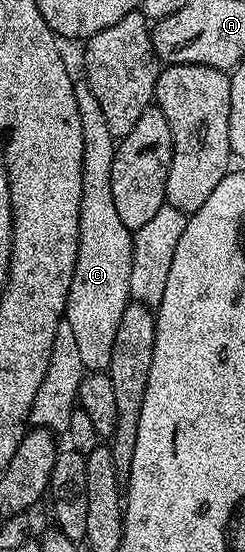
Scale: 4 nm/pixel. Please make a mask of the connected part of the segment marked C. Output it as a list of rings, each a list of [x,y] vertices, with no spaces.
[[[74,81],[73,91],[79,104],[79,116],[83,120],[83,192],[79,204],[79,252],[75,260],[75,276],[71,276],[71,288],[67,292],[64,320],[71,324],[75,332],[76,345],[86,371],[105,372],[111,364],[111,348],[115,348],[119,320],[131,301],[129,289],[134,231],[129,230],[123,220],[119,220],[119,212],[115,209],[115,199],[111,192],[111,160],[115,160],[117,147],[111,128],[107,128],[107,119],[103,117],[103,108],[99,108],[99,100],[95,100],[95,92],[91,92],[88,82]]]

